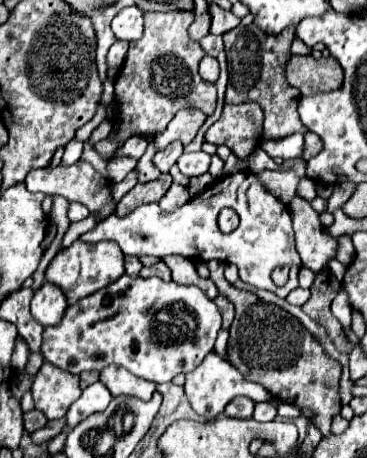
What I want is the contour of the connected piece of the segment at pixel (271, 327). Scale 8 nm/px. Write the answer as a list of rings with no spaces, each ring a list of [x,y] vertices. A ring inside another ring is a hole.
[[[212,260],[206,262],[210,278],[218,286],[218,292],[226,296],[236,306],[236,318],[230,328],[228,340],[228,360],[234,364],[248,382],[264,386],[268,392],[282,400],[294,400],[294,406],[300,410],[310,410],[310,422],[322,432],[322,436],[332,436],[332,418],[340,412],[340,378],[342,366],[332,360],[306,328],[290,316],[286,310],[280,310],[274,304],[258,300],[252,292],[234,288],[224,278],[224,262]],[[248,310],[248,314],[246,314]]]

